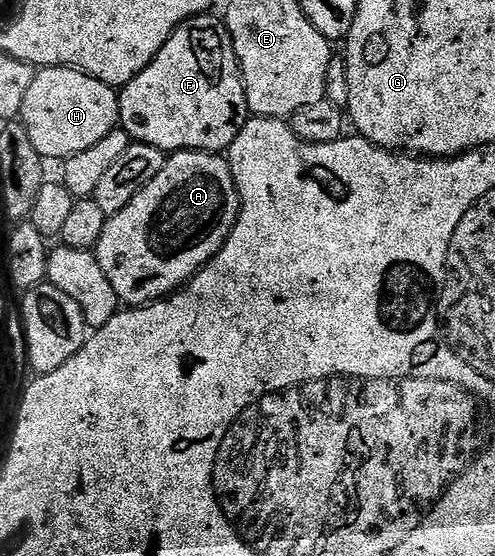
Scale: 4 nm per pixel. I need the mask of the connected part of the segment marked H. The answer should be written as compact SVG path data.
M41 68L37 71L34 82L30 82L30 90L26 90L19 119L26 134L30 134L30 142L41 158L48 162L60 162L82 150L90 150L94 142L102 142L106 134L117 128L120 122L120 97L117 89L98 78L88 76L79 68Z

